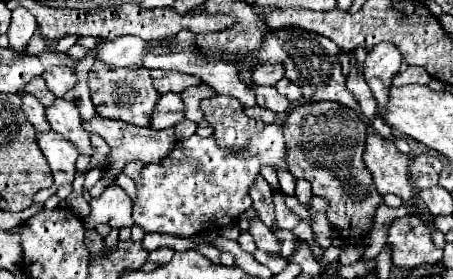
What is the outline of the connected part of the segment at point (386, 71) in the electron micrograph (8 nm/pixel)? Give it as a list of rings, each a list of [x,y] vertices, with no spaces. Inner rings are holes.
[[[380,42],[368,52],[364,62],[364,78],[374,92],[378,102],[378,116],[384,120],[388,106],[388,90],[392,86],[392,76],[396,74],[396,64],[400,64],[400,50],[390,42]],[[378,92],[378,94],[376,94]]]

